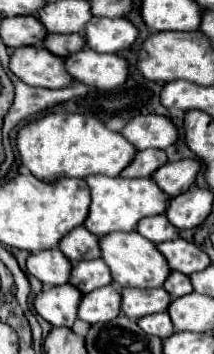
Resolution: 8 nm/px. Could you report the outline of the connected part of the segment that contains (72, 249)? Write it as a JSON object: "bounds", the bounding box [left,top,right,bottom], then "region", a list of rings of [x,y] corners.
{"bounds":[59,226,101,262],"region":[[[77,226],[75,230],[71,230],[71,232],[59,242],[59,248],[61,248],[61,252],[63,252],[71,262],[101,258],[99,238],[93,236],[85,226]]]}

